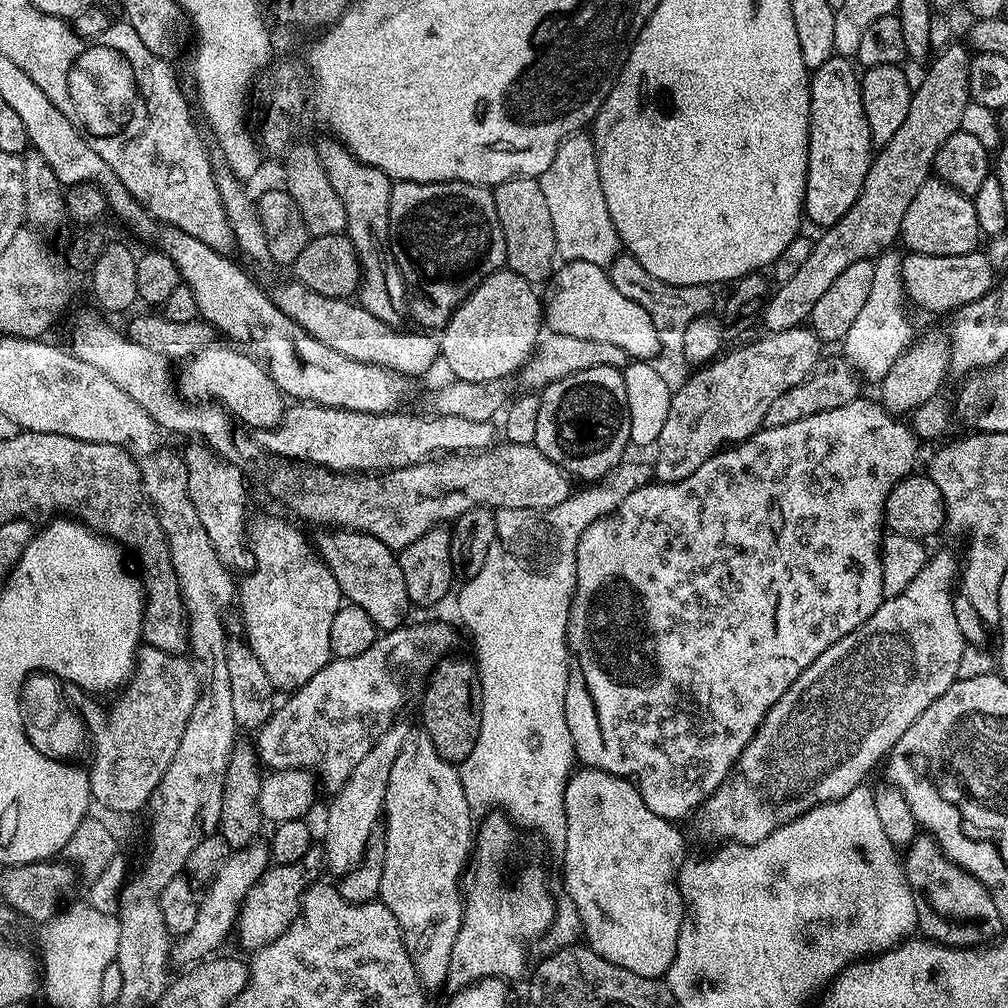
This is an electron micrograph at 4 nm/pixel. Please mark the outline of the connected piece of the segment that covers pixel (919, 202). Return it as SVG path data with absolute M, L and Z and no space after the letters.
M929 178L922 190L914 194L914 202L910 202L906 218L902 218L899 239L902 244L904 240L908 252L953 256L977 251L982 244L982 233L971 199L962 195L957 188L951 188L945 180Z

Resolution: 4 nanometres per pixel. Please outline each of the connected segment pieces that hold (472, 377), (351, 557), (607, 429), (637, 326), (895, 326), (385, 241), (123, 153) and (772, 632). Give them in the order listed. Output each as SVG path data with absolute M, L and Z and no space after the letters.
M501 270L487 276L483 282L473 288L471 294L457 306L454 314L442 329L439 337L440 356L442 364L453 372L456 380L466 382L490 382L502 380L519 373L524 363L532 357L532 352L542 339L542 300L536 297L536 292L529 281L518 274Z
M320 530L314 536L314 547L324 560L324 565L334 574L340 595L349 605L361 607L370 616L377 629L398 628L409 618L406 578L402 578L402 566L397 553L386 547L378 538L365 532L347 530Z
M598 366L594 370L582 370L578 374L570 374L570 378L562 378L558 382L549 384L547 388L539 393L540 405L538 406L538 434L536 435L535 446L543 456L550 462L554 462L558 467L563 468L568 476L577 480L586 480L582 482L596 482L599 476L607 477L615 469L616 465L625 459L624 451L630 448L630 410L626 406L626 382L621 369L607 368Z
M577 260L567 261L555 275L556 288L553 290L550 300L546 302L544 308L544 320L547 329L554 333L567 334L572 338L593 339L596 342L609 342L614 346L619 346L628 354L631 359L653 361L656 356L663 351L661 339L658 338L658 330L654 329L654 322L650 319L650 314L632 302L630 298L625 298L614 286L613 280L609 278L605 268L598 267L592 262L578 262Z
M896 250L881 252L874 261L874 282L870 285L870 294L863 304L850 334L842 342L843 359L847 360L865 381L880 382L886 378L891 366L898 361L914 340L912 324L904 313L906 304L904 283L900 273L901 253Z
M327 139L315 141L314 147L326 170L326 178L330 178L330 186L334 186L334 194L338 194L338 198L342 198L342 206L346 206L346 235L360 259L362 279L358 289L358 303L374 314L374 318L393 326L399 325L399 320L406 316L406 293L404 279L394 262L388 237L393 181L382 170L357 160L339 139Z
M126 22L109 23L107 30L100 35L100 37L102 37L102 42L104 42L106 46L110 46L110 50L104 52L104 54L114 54L112 68L116 70L116 76L120 76L120 74L128 74L128 80L126 80L126 82L130 82L130 76L138 76L138 78L140 78L142 88L140 88L140 94L138 94L140 98L138 98L138 100L144 100L144 102L140 104L140 112L138 112L138 116L132 116L132 118L126 122L126 130L122 132L122 136L118 136L118 138L90 138L88 140L88 145L94 150L94 154L98 154L98 158L102 158L102 162L106 162L108 169L119 178L122 182L122 186L126 186L126 190L129 194L131 194L131 196L135 198L135 200L139 202L139 204L143 206L153 218L159 221L161 225L167 226L168 228L182 230L186 234L198 238L198 242L206 242L206 246L210 246L214 250L218 250L225 254L231 253L233 249L236 248L236 239L230 230L230 222L226 218L226 210L222 206L222 198L218 194L218 186L216 185L216 179L212 173L214 160L213 157L208 157L208 152L204 149L204 140L200 137L199 130L196 129L196 120L192 117L192 108L188 105L188 100L184 97L184 92L180 89L179 82L176 81L175 70L167 64L169 61L165 59L165 57L155 56L153 52L146 50L146 45L143 44L142 38L138 38L138 34L134 34L134 30Z
M861 398L853 402L853 404L838 406L838 410L826 410L822 414L814 414L810 418L790 422L790 426L774 426L773 428L765 426L752 435L751 440L725 447L716 455L711 456L706 462L702 462L702 466L698 466L698 470L694 470L694 474L690 478L679 480L676 484L645 483L638 490L630 493L629 496L625 496L607 514L601 515L600 519L592 523L582 534L582 538L576 547L576 592L572 596L572 605L568 615L568 651L575 667L576 664L580 667L580 676L584 679L584 688L588 691L589 698L592 699L592 708L596 713L584 712L581 716L569 715L568 724L575 730L575 759L581 765L597 768L603 772L623 776L633 781L636 789L642 794L646 806L650 806L650 810L654 810L654 814L673 822L681 822L680 820L686 819L692 811L693 815L697 809L703 806L716 793L718 786L722 786L724 779L732 773L733 768L736 766L736 759L740 757L744 747L754 738L754 734L760 729L760 724L763 723L768 711L774 706L774 702L778 702L778 698L782 698L782 694L786 694L786 690L790 690L790 686L800 677L802 670L809 668L827 648L834 646L834 642L846 638L846 634L860 628L872 617L874 610L878 610L878 606L884 603L886 587L883 576L883 562L881 560L882 537L886 532L884 507L892 487L899 480L904 480L907 476L913 475L915 468L912 467L916 464L918 437L903 419L892 416L881 403L875 399L872 400Z

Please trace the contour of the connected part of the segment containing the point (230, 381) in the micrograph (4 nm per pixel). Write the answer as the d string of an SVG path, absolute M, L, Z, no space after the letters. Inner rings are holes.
M210 343L202 351L195 352L183 361L178 374L183 376L184 386L178 390L179 395L191 402L216 401L241 425L249 424L252 428L260 428L259 430L271 429L274 421L279 422L284 417L284 393L280 391L274 378L270 378L267 368L259 360L249 356L239 347L224 344ZM244 404L252 405L244 409Z

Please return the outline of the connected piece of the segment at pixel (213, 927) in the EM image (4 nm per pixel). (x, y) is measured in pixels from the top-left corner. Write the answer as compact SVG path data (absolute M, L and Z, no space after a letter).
M253 842L246 850L233 851L222 862L216 875L212 877L206 890L208 893L202 896L202 903L198 910L198 922L194 922L194 930L190 930L187 936L179 937L171 949L170 956L180 966L192 966L205 958L211 957L212 952L227 936L233 935L236 918L240 915L240 908L248 896L248 892L255 886L263 872L270 867L268 845L264 842Z

